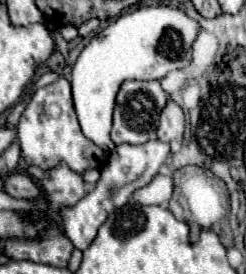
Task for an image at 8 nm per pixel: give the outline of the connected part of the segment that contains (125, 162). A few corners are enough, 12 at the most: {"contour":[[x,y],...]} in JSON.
{"contour":[[119,144],[101,178],[61,210],[83,252],[109,212],[167,162],[169,144]]}

